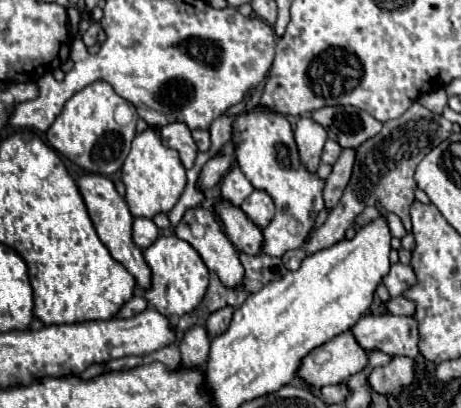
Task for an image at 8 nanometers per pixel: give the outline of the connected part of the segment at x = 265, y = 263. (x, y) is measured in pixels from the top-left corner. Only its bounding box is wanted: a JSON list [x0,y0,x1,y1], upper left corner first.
[239,251,287,294]

